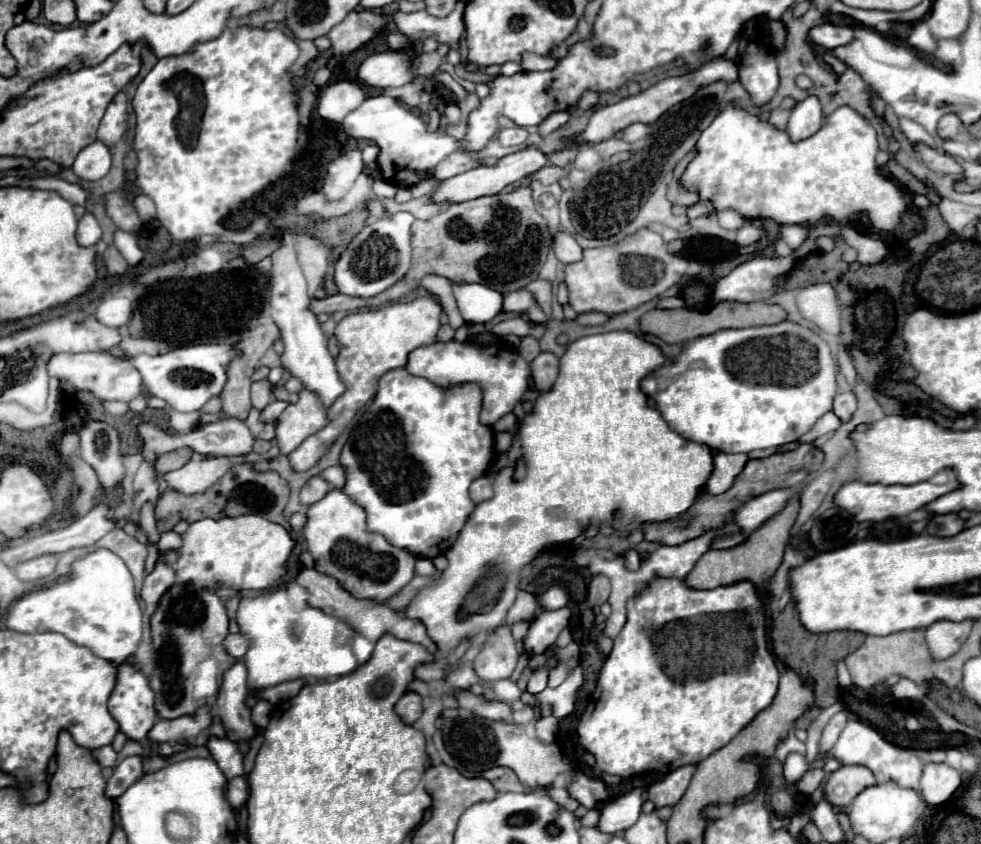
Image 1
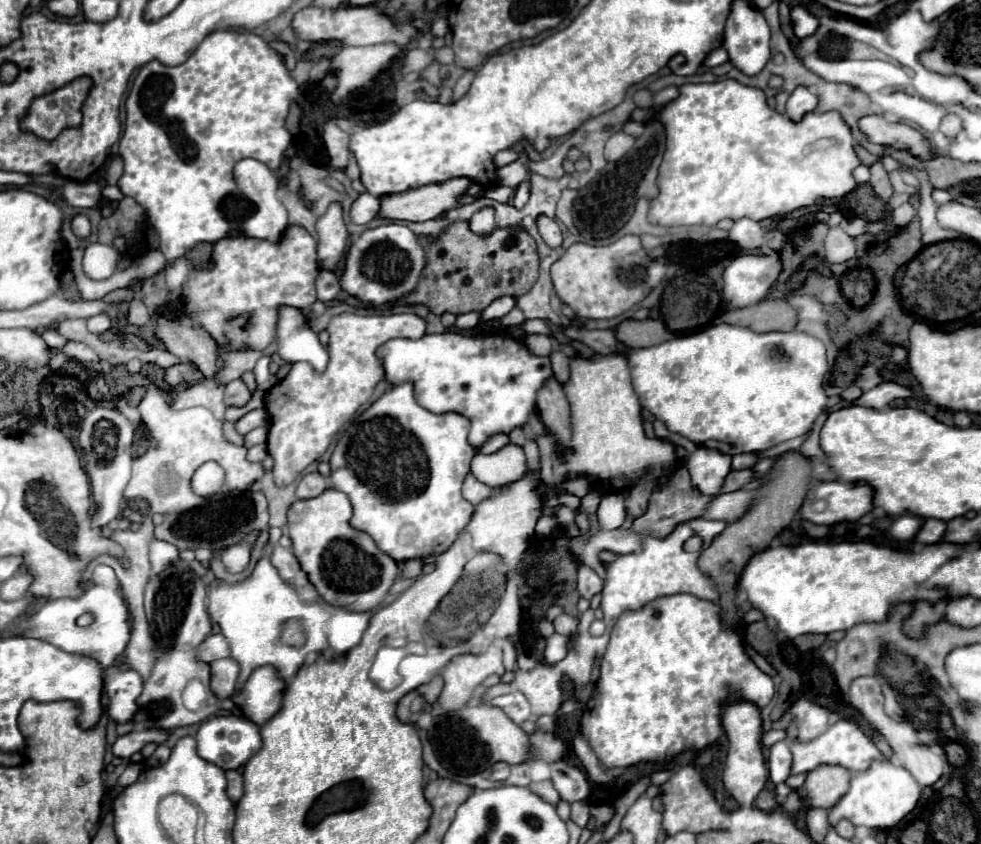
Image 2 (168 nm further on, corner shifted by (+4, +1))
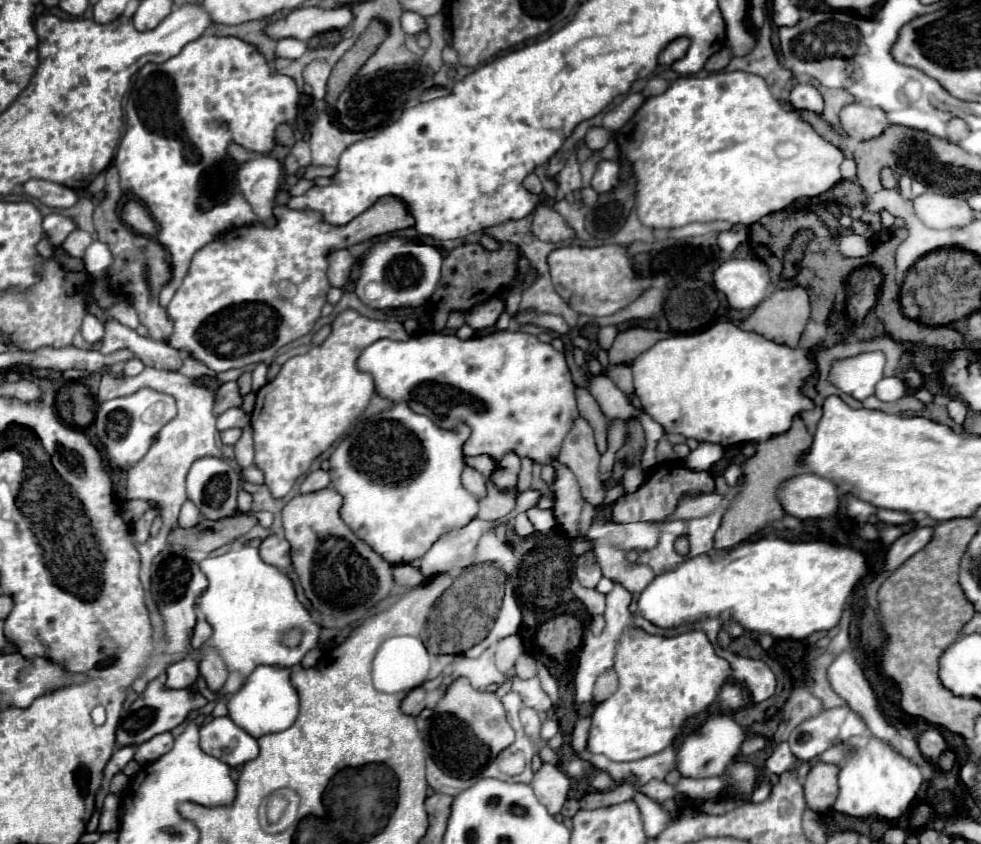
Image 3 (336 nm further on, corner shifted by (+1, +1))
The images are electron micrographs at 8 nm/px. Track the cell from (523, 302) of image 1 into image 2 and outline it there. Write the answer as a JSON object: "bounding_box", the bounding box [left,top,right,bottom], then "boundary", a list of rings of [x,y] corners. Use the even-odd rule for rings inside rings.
{"bounding_box":[481,297,515,321],"boundary":[[[499,297],[499,299],[495,299],[487,309],[481,311],[481,321],[501,319],[501,317],[505,317],[513,307],[515,307],[515,299],[513,299],[513,297]]]}

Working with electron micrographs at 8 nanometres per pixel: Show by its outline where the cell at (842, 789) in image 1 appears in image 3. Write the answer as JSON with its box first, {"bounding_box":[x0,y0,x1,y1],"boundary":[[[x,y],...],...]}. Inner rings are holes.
{"bounding_box":[804,763,838,813],"boundary":[[[816,763],[804,781],[804,797],[812,811],[826,813],[838,797],[838,765]]]}

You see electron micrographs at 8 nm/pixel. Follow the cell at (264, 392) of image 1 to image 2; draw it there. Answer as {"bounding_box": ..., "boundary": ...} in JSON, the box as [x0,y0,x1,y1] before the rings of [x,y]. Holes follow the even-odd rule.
{"bounding_box":[223,379,251,407],"boundary":[[[241,379],[231,381],[231,383],[225,385],[223,401],[225,401],[227,407],[243,407],[249,399],[251,399],[251,393],[249,393],[247,385]]]}

